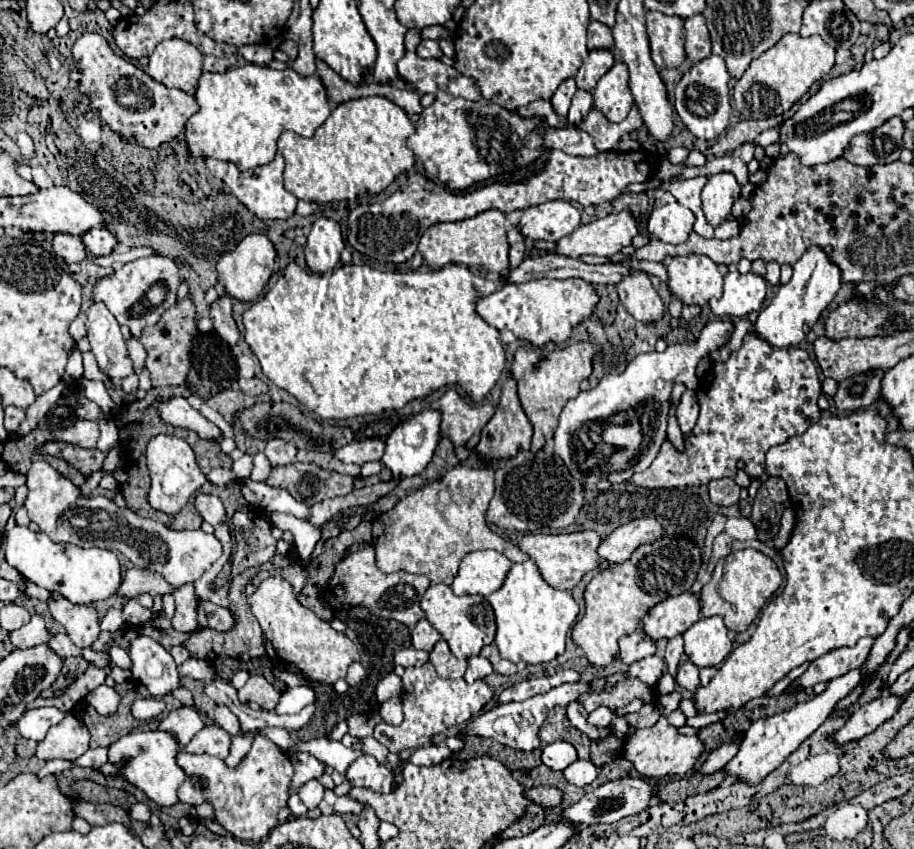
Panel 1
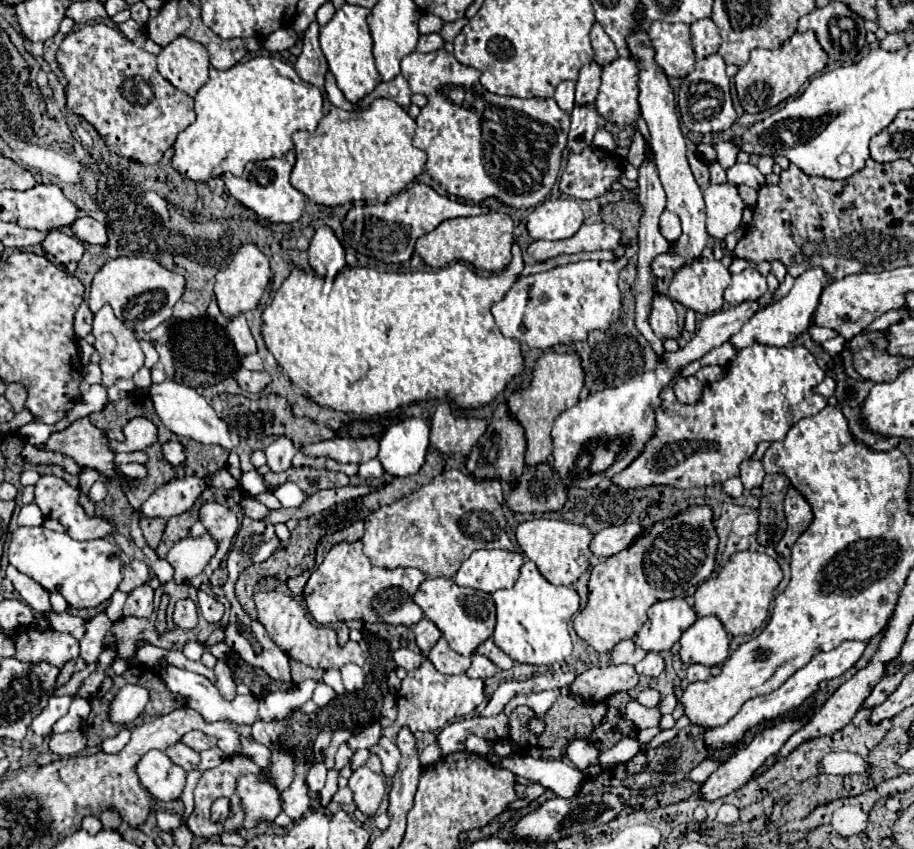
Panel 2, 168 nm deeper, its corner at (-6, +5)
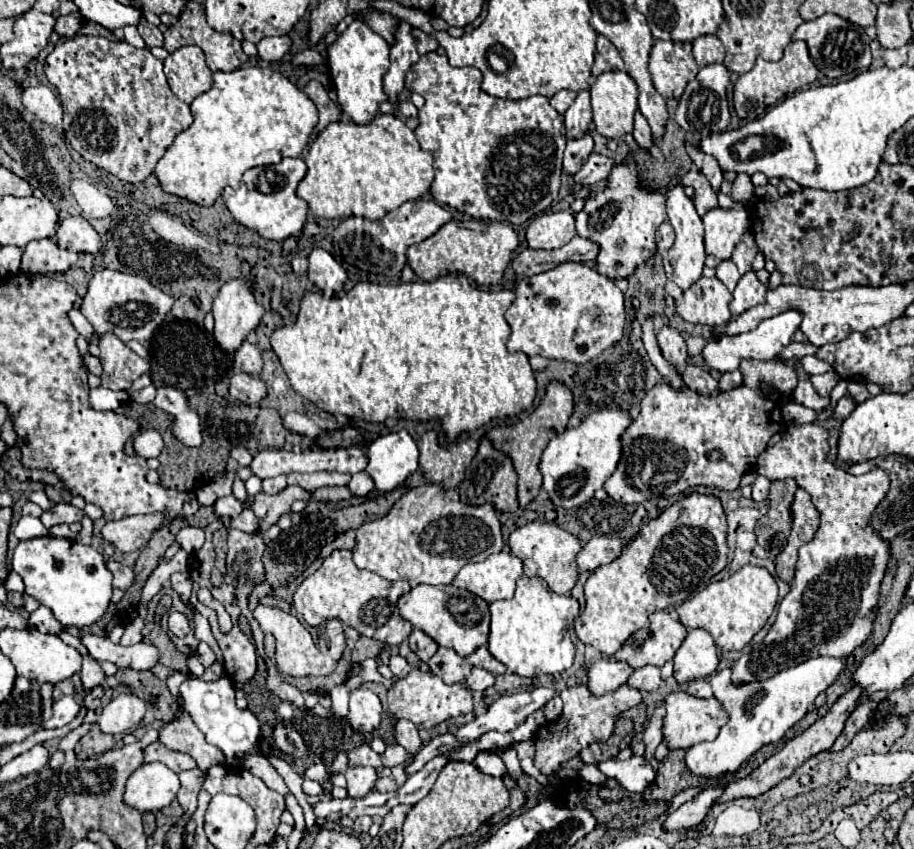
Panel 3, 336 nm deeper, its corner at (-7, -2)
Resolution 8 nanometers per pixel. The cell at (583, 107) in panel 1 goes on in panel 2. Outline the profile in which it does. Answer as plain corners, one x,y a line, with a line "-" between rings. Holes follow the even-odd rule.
594,105
574,107
572,125
568,133
568,151
582,151
592,145
592,137
598,129
598,113

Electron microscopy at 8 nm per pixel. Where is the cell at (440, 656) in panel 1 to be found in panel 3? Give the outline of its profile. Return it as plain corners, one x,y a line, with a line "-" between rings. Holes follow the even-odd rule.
439,648
435,652
435,656
431,656
431,660
427,664
429,664
431,672
435,676
439,676
445,684
465,682
465,676
471,670
471,666
467,664
467,660
461,658
461,656
457,656
449,648

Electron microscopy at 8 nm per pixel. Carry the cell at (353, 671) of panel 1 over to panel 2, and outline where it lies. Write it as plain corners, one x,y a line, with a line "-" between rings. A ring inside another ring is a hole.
348,663
340,669
340,673
342,673
342,681
344,681
344,687
348,693
354,693
364,687
366,677
358,665

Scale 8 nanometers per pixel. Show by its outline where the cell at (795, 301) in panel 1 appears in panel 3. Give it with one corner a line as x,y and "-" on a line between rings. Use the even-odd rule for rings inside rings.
787,310
783,314
777,314
773,318
763,320
755,330
747,334
737,334
737,336
723,336
719,342
709,340
707,346
703,348
703,358
707,366
711,366
717,372
733,372
739,368
739,362
743,358
755,358
755,360
771,360
775,358
785,346
791,344
793,334
799,330
803,320
803,314
799,310

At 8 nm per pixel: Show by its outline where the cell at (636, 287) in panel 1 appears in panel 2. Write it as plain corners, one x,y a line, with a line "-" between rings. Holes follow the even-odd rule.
654,295
650,325
652,325
652,331
662,339
678,339
680,337
676,309
674,309
672,301
666,299
664,295

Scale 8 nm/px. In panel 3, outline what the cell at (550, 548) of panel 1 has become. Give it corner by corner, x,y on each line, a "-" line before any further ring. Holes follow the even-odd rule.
531,522
511,532
509,536
511,552
517,554
523,560
523,572
527,576
539,576
547,582
547,586
557,594
569,594
571,588
579,580
579,568
577,568
577,554
581,552
581,542
577,536
569,534
557,524
547,522

